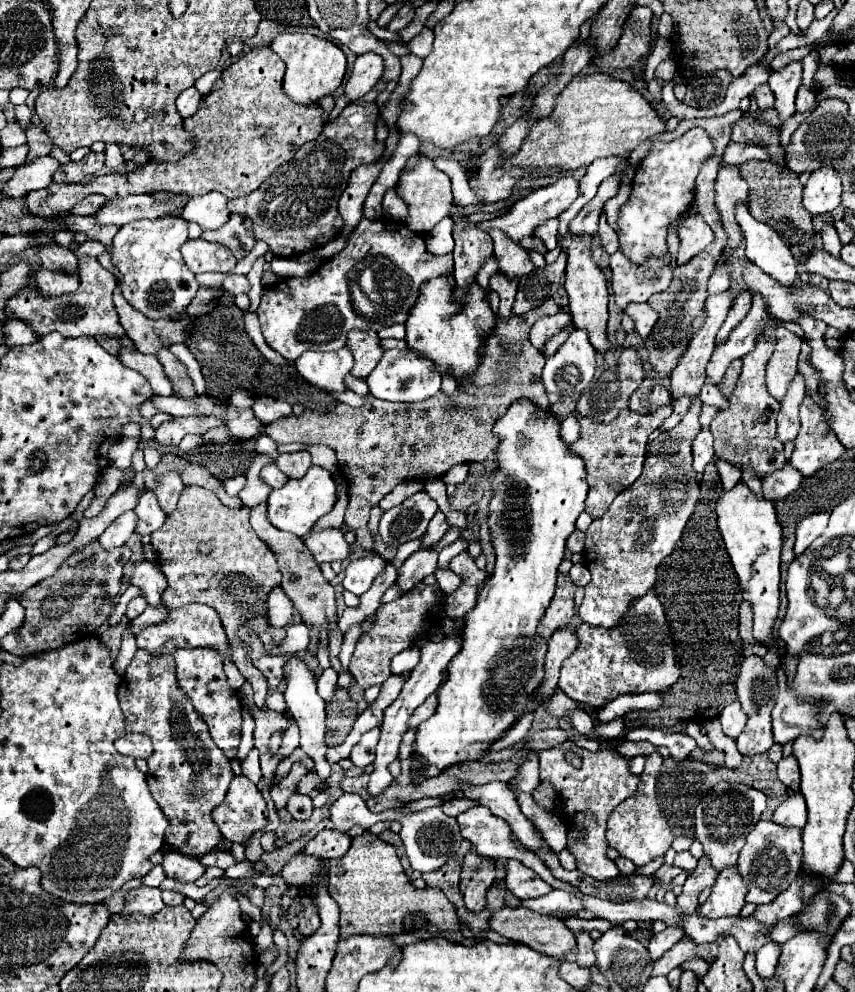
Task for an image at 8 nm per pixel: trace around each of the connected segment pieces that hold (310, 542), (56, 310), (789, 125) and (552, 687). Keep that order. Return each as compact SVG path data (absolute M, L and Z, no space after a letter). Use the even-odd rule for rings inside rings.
M323 530L323 532L311 532L305 538L305 546L311 550L313 558L323 564L323 562L343 562L349 552L351 546L345 540L341 530Z
M93 256L79 258L79 274L81 274L79 288L63 296L45 298L43 292L35 286L23 288L19 296L13 296L11 300L7 300L7 314L17 320L27 322L33 328L33 332L39 336L49 334L49 332L59 332L63 336L81 336L81 334L121 336L123 328L119 328L119 316L111 300L111 294L117 286L115 276L111 276L111 272L105 270Z
M810 112L804 114L795 113L785 122L784 127L781 131L781 145L784 147L784 150L789 144L791 135L809 115Z
M565 626L557 630L549 638L549 650L547 650L547 680L543 682L543 688L539 688L539 698L551 698L557 691L560 670L563 660L567 660L579 646L579 640L575 636L577 628Z

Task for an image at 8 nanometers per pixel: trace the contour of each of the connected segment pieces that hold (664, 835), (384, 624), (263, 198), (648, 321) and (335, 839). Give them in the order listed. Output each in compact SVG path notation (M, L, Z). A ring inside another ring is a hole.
M653 752L647 756L645 770L641 774L635 796L629 796L627 800L623 800L611 812L611 816L607 820L607 844L615 850L621 850L621 856L629 858L635 866L645 866L651 860L655 860L657 856L663 856L673 842L673 830L667 824L667 820L663 818L657 798L655 798L655 778L661 770L661 762L663 762L663 758L659 752Z
M421 582L411 592L403 594L401 598L379 606L377 620L373 622L371 630L359 638L355 652L353 652L353 658L351 658L351 664L349 664L351 676L357 680L357 684L363 690L367 690L375 684L383 684L391 676L391 670L389 670L391 658L395 654L399 654L401 650L413 646L413 638L419 632L427 634L431 624L439 622L433 616L433 606L435 606L435 600L439 600L439 598L441 598L441 592L435 590L435 586L427 586Z
M379 80L359 102L349 104L335 122L325 124L315 142L303 144L289 164L273 172L273 178L255 192L229 200L229 210L251 218L255 240L269 244L275 256L297 258L303 252L317 250L343 230L343 218L337 210L339 196L349 180L349 174L361 164L373 164L381 156L381 146L375 142L375 126L379 108L375 104L385 80Z
M631 304L631 308L625 308L625 314L629 314L635 320L637 334L647 338L659 318L659 314L649 304Z
M321 830L307 846L305 846L305 854L315 854L315 856L323 856L325 860L331 858L343 858L345 852L349 850L351 838L347 834L335 832L335 830Z

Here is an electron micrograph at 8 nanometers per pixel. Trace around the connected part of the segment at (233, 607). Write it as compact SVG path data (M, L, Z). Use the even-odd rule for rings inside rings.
M187 486L179 496L177 510L169 514L165 524L151 534L151 544L159 552L161 570L169 582L161 596L163 604L169 608L181 608L197 602L219 612L227 638L233 646L235 666L253 684L254 702L258 708L263 708L268 691L267 681L247 660L247 650L241 648L243 642L239 642L237 632L239 624L251 624L255 632L269 628L265 598L271 588L281 584L281 574L277 570L275 556L271 556L271 550L265 548L249 524L249 508L231 510L223 506L213 492L199 486ZM205 540L213 542L213 552L207 556L197 550L197 546Z

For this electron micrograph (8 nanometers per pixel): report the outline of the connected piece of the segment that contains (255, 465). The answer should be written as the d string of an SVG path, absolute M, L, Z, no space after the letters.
M257 454L257 456L253 458L253 462L249 464L249 468L247 468L247 472L245 472L247 484L245 484L243 490L239 492L239 498L241 498L241 502L243 502L245 506L255 506L255 504L267 500L271 488L269 488L269 486L263 486L263 480L259 478L259 472L261 472L263 466L273 464L273 462L275 462L275 458L271 458L271 456L267 456L267 454Z

